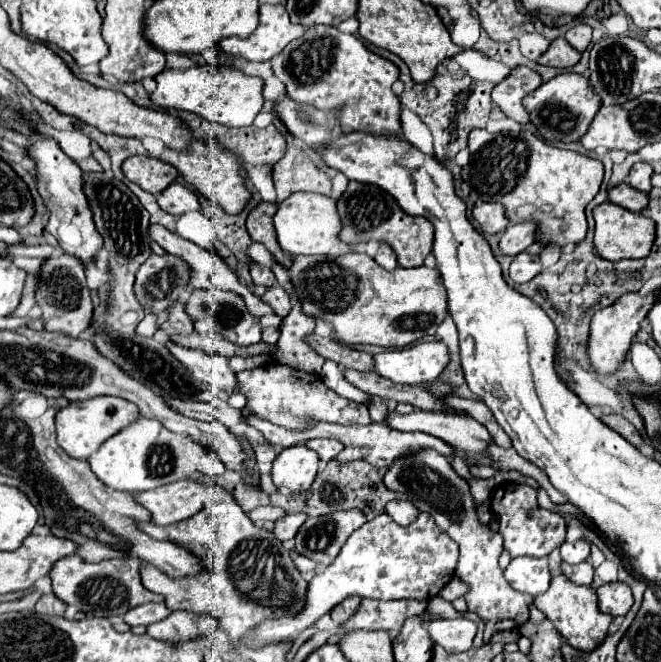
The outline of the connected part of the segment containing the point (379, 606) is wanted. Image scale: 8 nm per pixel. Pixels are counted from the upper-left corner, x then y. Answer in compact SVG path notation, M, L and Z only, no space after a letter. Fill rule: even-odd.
M362 599L358 611L346 623L342 623L342 629L346 631L400 629L408 617L422 615L426 607L428 607L428 601L418 601L418 599L398 599L398 601Z

